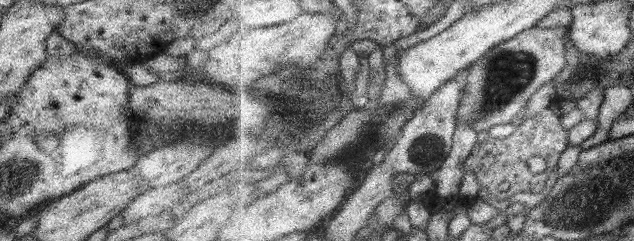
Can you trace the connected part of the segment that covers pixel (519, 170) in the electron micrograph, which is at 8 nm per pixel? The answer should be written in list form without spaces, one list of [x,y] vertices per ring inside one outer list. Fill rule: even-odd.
[[[549,107],[537,113],[533,119],[527,119],[525,126],[519,127],[517,132],[509,138],[499,139],[490,136],[484,143],[478,143],[469,161],[465,161],[465,172],[477,172],[482,190],[478,198],[487,199],[498,205],[503,205],[517,192],[543,192],[547,188],[547,178],[559,166],[561,154],[569,148],[569,131],[563,127],[562,114],[558,107]],[[533,156],[542,156],[546,159],[547,170],[533,174],[529,168],[529,160]]]

